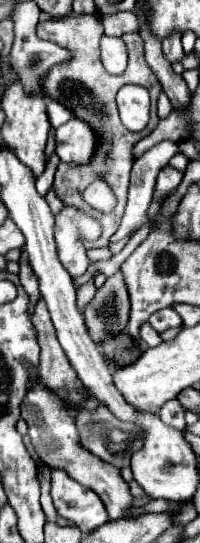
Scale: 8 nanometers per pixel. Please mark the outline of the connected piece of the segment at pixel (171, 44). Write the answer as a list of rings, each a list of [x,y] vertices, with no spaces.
[[[168,37],[166,41],[162,41],[162,53],[170,61],[170,65],[174,65],[176,61],[182,61],[184,51],[182,51],[180,37]]]

